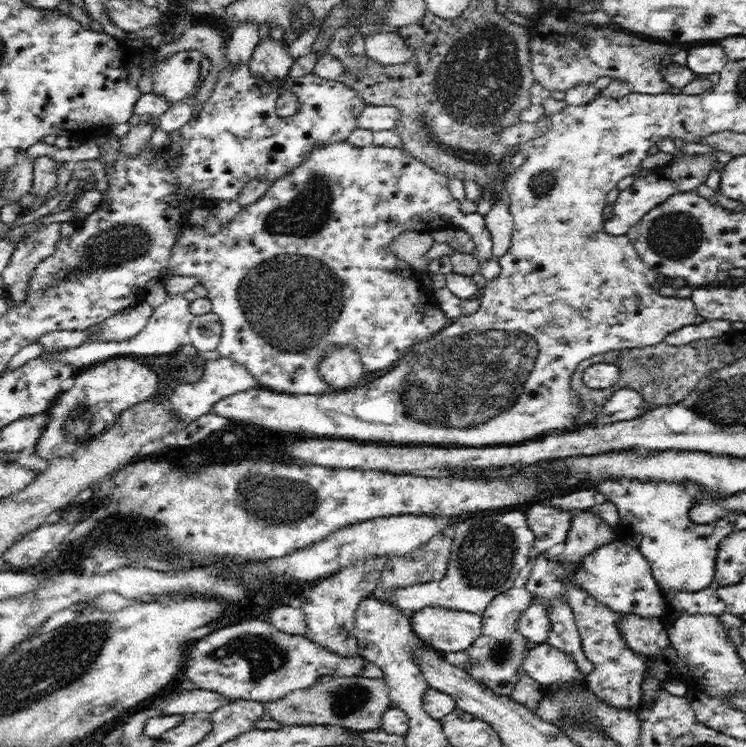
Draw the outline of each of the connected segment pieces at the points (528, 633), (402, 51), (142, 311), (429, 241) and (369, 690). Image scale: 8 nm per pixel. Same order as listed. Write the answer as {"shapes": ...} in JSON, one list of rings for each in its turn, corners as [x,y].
{"shapes":[[[[567,595],[561,596],[531,596],[528,608],[520,617],[520,633],[529,641],[541,645],[546,643],[552,632],[551,612],[555,610],[556,603],[566,603],[569,606]]],[[[376,32],[362,36],[367,56],[379,60],[382,64],[394,64],[405,60],[409,54],[404,41],[396,32]]],[[[146,301],[127,308],[124,313],[111,316],[103,321],[101,336],[104,340],[122,340],[132,338],[140,332],[153,315],[154,309]]],[[[404,231],[394,242],[394,251],[402,260],[414,264],[419,271],[425,271],[430,266],[431,257],[428,253],[434,246],[434,236],[427,231]]],[[[326,672],[306,688],[296,688],[282,698],[263,702],[263,716],[286,726],[332,725],[354,731],[376,731],[380,726],[382,712],[390,706],[388,691],[381,678],[367,678],[360,674],[334,676]]]]}

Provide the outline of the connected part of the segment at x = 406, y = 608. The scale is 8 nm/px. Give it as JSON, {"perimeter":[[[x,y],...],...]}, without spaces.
{"perimeter":[[[518,510],[465,517],[451,527],[450,533],[453,544],[444,576],[438,581],[399,591],[392,602],[396,610],[408,617],[428,607],[481,615],[492,599],[511,590],[522,568],[531,561],[536,542],[528,517]]]}

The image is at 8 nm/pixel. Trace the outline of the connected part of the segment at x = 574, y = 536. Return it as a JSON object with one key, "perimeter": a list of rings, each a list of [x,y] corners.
{"perimeter":[[[570,511],[570,524],[567,539],[558,550],[564,566],[577,563],[582,556],[616,540],[615,527],[608,524],[600,515],[588,511]]]}

